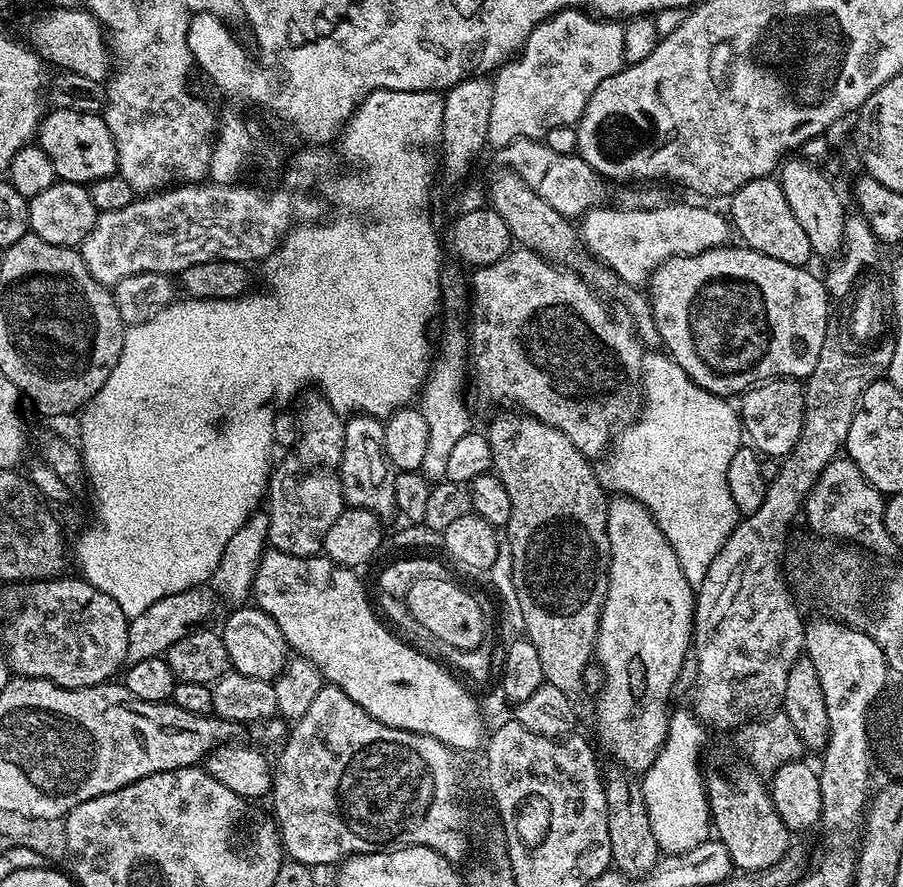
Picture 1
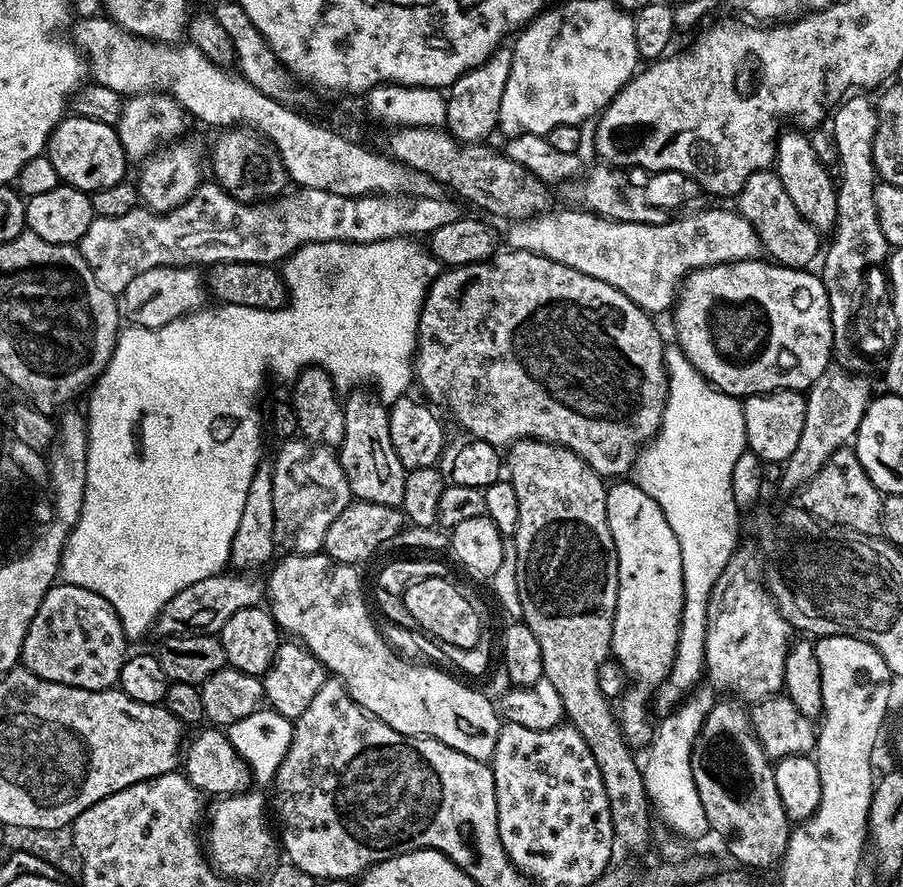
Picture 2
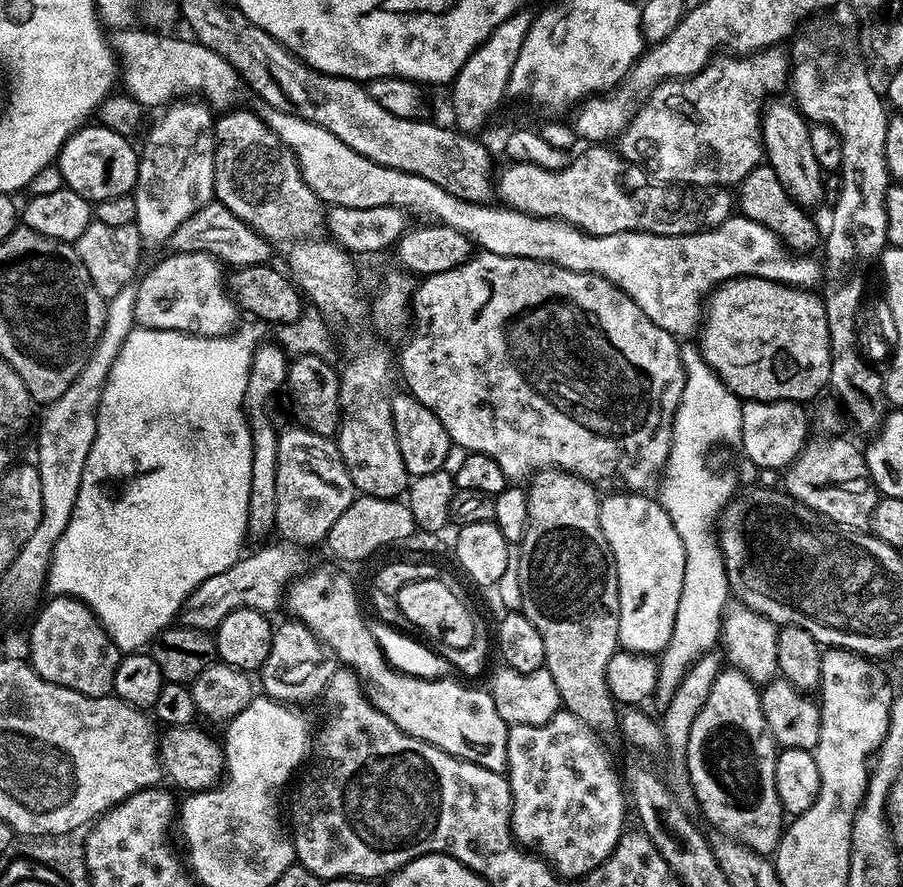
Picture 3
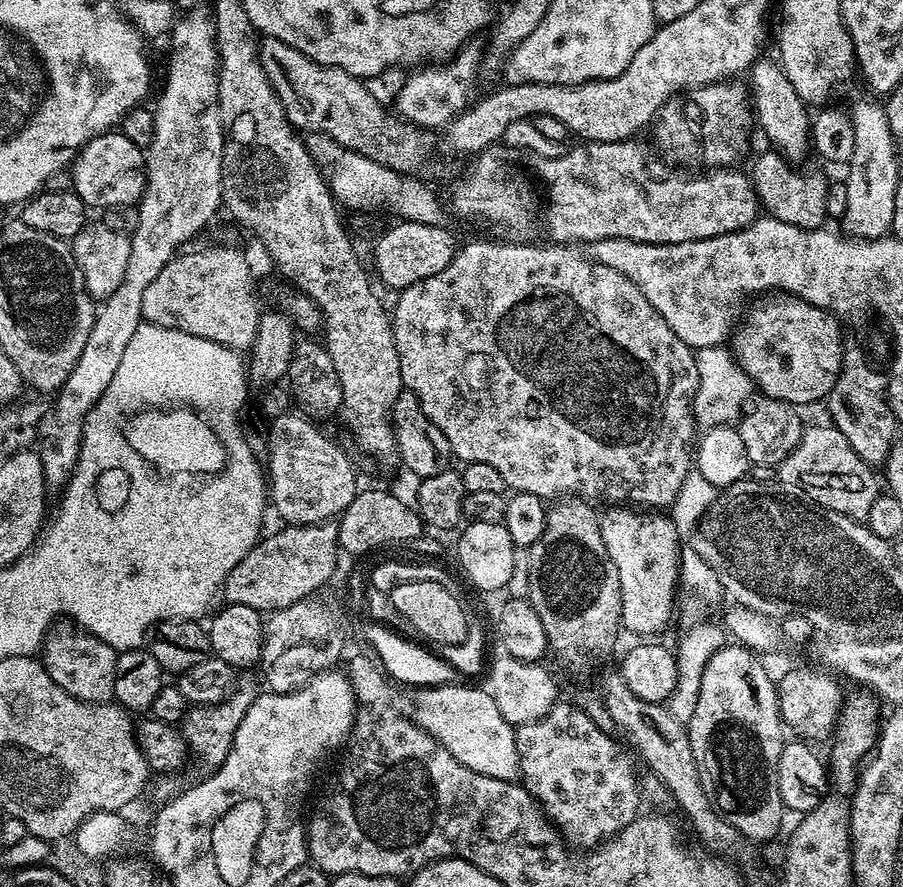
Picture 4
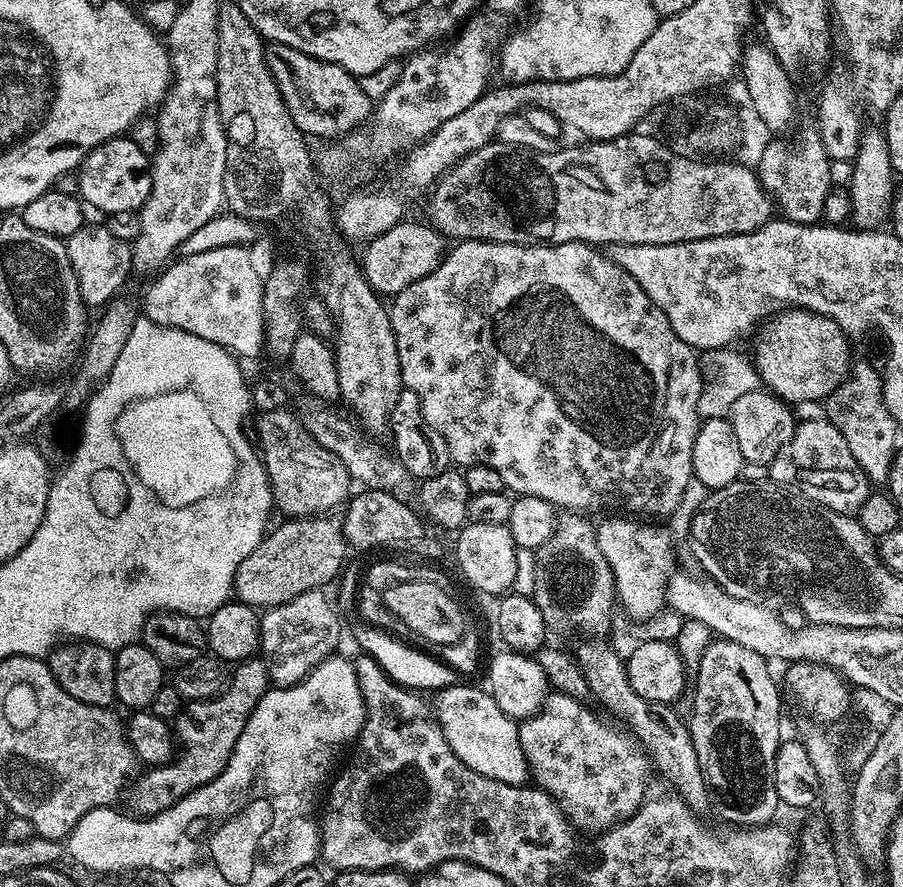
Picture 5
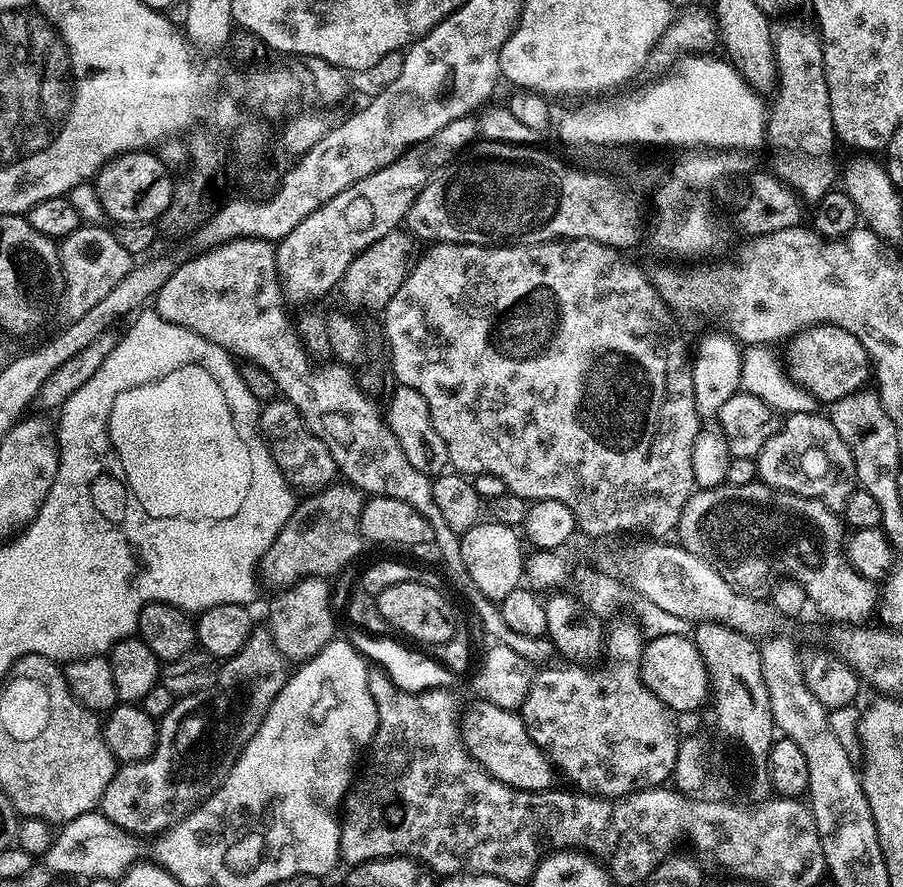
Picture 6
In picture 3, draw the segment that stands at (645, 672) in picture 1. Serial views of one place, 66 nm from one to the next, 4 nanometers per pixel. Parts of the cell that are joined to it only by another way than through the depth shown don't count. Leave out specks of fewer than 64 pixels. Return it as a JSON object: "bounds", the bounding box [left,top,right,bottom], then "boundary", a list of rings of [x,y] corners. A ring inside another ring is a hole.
{"bounds":[600,492,686,657],"boundary":[[[608,492],[600,501],[600,525],[602,534],[606,534],[608,549],[612,552],[612,560],[616,564],[618,578],[618,638],[619,647],[626,652],[640,652],[643,656],[655,657],[664,651],[666,642],[670,642],[670,634],[674,634],[674,618],[678,618],[678,598],[682,598],[682,582],[686,574],[686,550],[682,546],[682,538],[678,538],[678,530],[674,530],[674,522],[670,522],[670,514],[660,504],[659,499],[639,492]]]}

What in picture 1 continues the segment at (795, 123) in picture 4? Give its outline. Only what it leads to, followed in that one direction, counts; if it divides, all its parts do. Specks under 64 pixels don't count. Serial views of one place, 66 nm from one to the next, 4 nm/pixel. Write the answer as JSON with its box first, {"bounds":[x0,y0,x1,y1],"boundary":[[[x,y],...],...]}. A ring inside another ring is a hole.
{"bounds":[778,158,846,258],"boundary":[[[788,158],[778,169],[778,179],[786,194],[786,202],[790,202],[790,211],[798,218],[806,238],[810,238],[813,257],[828,256],[832,258],[844,247],[844,221],[846,211],[840,196],[831,179],[813,161],[803,158]]]}

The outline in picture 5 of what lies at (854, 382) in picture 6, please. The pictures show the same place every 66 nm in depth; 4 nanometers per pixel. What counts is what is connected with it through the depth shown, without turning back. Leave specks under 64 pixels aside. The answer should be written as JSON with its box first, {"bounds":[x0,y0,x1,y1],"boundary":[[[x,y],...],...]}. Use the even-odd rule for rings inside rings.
{"bounds":[754,308,852,406],"boundary":[[[802,308],[781,312],[784,313],[777,320],[769,319],[755,337],[754,363],[760,379],[767,391],[789,405],[797,406],[807,400],[823,402],[852,370],[850,337],[829,316],[805,312]]]}

